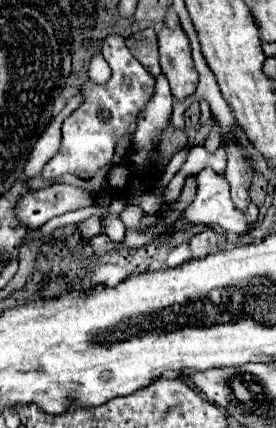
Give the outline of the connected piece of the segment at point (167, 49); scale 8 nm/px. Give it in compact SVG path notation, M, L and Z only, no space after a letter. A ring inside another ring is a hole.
M166 24L158 32L159 62L166 74L172 94L178 100L190 96L198 86L198 72L190 56L190 42L186 32L178 28L168 28Z

